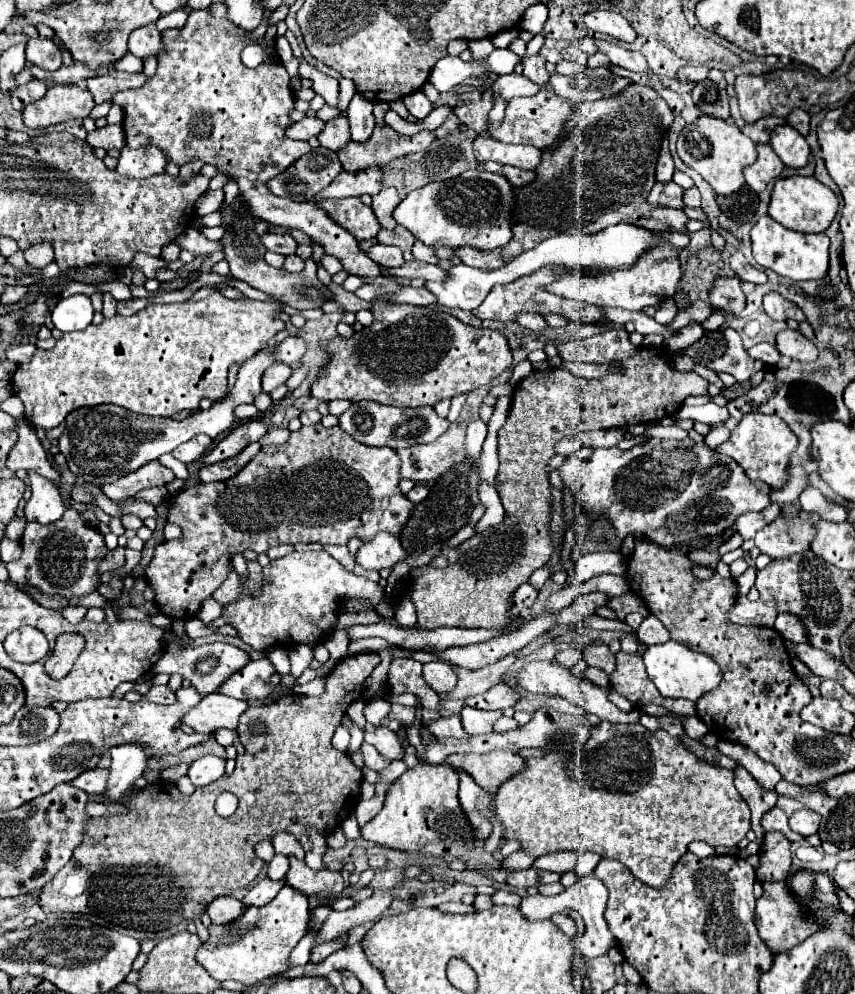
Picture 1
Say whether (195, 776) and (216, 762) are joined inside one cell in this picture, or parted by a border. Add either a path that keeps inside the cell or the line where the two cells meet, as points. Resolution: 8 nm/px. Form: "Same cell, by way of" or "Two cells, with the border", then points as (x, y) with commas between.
Same cell, by way of (203, 763)

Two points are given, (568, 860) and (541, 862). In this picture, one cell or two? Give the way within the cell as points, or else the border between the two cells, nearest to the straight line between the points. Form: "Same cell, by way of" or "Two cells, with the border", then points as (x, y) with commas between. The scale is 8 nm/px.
Same cell, by way of (555, 863)

